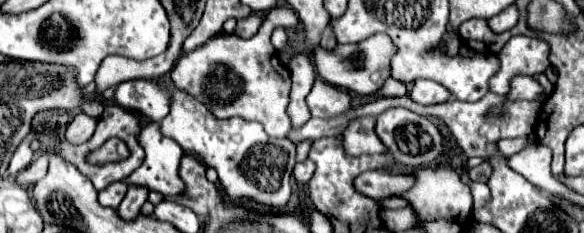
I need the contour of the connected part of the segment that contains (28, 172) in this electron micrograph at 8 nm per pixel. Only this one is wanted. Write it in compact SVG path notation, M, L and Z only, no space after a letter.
M40 154L40 156L36 158L36 162L32 162L26 170L22 170L22 172L18 174L16 182L18 182L20 186L26 186L26 188L28 188L28 186L36 184L40 178L44 178L46 172L48 172L48 154Z

